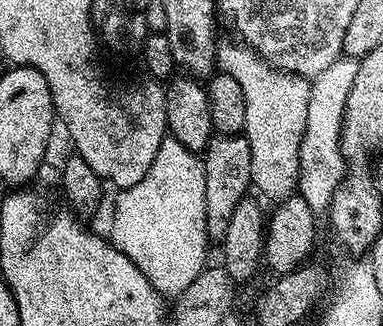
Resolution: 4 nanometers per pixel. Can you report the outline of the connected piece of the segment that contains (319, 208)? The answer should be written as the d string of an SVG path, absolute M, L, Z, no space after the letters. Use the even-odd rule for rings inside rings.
M343 55L310 82L307 131L300 144L300 175L296 190L318 217L328 212L330 201L344 184L348 172L348 165L341 153L341 127L348 92L355 83L360 65L358 58Z

